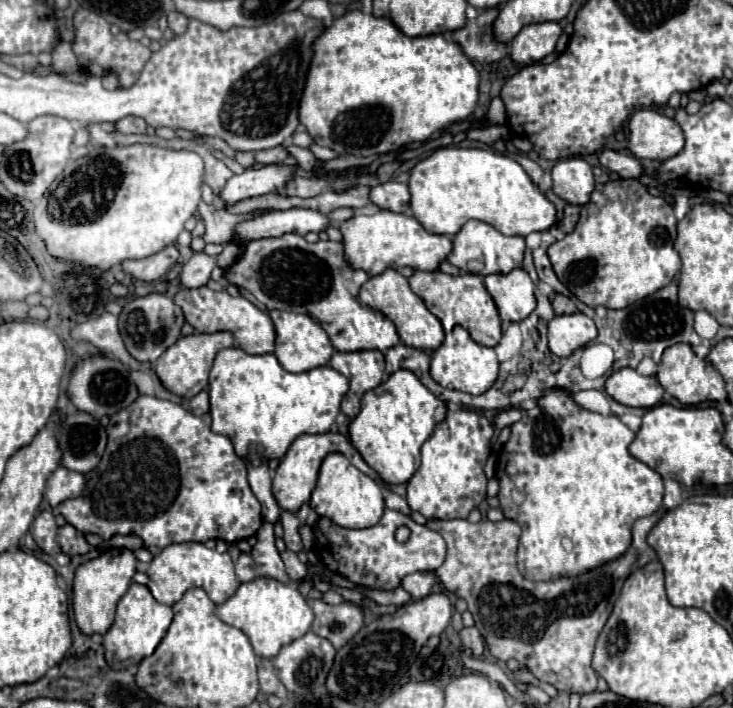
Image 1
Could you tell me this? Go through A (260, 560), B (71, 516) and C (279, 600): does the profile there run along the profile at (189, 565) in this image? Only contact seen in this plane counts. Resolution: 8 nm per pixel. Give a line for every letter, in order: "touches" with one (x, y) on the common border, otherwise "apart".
A: apart
B: touches (178, 542)
C: touches (230, 596)

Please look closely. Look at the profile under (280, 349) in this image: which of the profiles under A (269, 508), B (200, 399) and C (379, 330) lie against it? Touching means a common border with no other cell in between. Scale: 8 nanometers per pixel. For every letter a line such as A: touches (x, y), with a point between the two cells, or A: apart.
A: touches (295, 372)
B: apart
C: touches (310, 318)

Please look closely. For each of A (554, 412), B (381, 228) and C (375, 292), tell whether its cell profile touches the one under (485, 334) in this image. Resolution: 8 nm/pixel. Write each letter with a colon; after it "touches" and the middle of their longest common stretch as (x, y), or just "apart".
A: apart
B: touches (426, 270)
C: touches (420, 298)

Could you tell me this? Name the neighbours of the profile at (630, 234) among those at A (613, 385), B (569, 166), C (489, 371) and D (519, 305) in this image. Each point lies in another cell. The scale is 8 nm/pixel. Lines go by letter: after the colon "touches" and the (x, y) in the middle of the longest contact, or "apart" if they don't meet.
A: apart
B: touches (590, 196)
C: apart
D: apart

